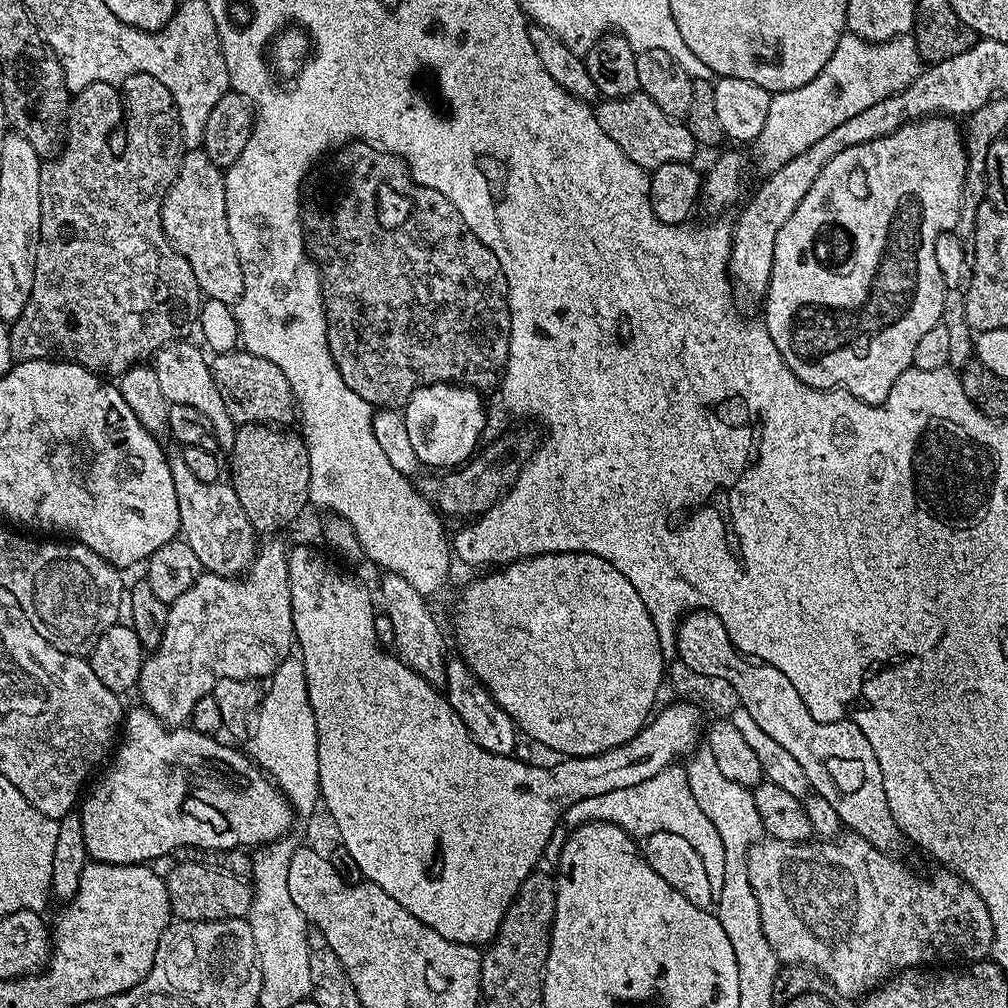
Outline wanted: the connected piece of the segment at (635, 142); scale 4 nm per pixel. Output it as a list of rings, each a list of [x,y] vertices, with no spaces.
[[[635,92],[633,96],[601,99],[594,108],[598,126],[622,146],[622,154],[630,158],[638,167],[655,170],[666,163],[682,163],[691,161],[692,155],[698,152],[695,138],[690,134],[687,123],[667,116],[649,96],[643,92]]]

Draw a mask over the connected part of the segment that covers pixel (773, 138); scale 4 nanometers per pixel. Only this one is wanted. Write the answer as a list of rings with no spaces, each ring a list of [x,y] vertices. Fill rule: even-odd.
[[[846,34],[838,42],[834,54],[830,54],[830,62],[822,66],[818,78],[806,82],[806,86],[798,86],[798,90],[773,95],[770,114],[766,114],[766,126],[762,126],[762,134],[758,134],[754,142],[761,173],[778,171],[804,150],[810,150],[814,142],[826,138],[834,126],[854,118],[854,114],[869,109],[874,102],[882,102],[882,98],[906,90],[921,71],[922,61],[916,49],[915,35],[897,36],[894,40],[871,44],[869,40]]]

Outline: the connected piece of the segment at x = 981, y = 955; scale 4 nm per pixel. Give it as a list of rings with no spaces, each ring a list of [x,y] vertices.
[[[761,838],[748,850],[748,877],[750,886],[758,898],[758,910],[762,918],[762,930],[766,934],[766,942],[776,951],[776,956],[784,966],[803,966],[813,968],[815,972],[825,976],[838,990],[838,994],[849,998],[863,998],[881,984],[892,979],[897,972],[921,966],[967,966],[978,960],[989,959],[994,942],[994,926],[990,918],[990,910],[986,910],[986,902],[966,881],[957,876],[955,871],[940,870],[929,880],[923,880],[916,872],[911,872],[904,864],[896,861],[895,855],[883,852],[866,840],[848,838],[845,844],[840,842],[805,842],[795,844],[790,841]]]

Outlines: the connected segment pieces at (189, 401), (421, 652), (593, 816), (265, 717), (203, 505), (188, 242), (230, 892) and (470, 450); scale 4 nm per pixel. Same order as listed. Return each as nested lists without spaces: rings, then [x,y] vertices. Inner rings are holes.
[[[187,339],[177,340],[156,353],[154,367],[158,374],[158,382],[162,385],[162,394],[166,394],[169,404],[194,406],[194,410],[206,414],[206,418],[210,418],[210,426],[214,426],[216,431],[217,449],[231,450],[238,426],[226,411],[226,402],[222,402],[222,394],[218,394],[209,357],[204,357],[194,345],[188,343],[192,342]]]
[[[385,571],[380,580],[378,604],[382,612],[390,616],[394,625],[394,648],[404,664],[410,666],[420,677],[436,687],[443,687],[446,682],[447,657],[444,656],[444,632],[436,621],[434,613],[428,609],[429,601],[406,578],[397,572]]]
[[[673,766],[662,770],[658,774],[654,774],[654,778],[646,778],[646,782],[638,782],[638,786],[626,786],[626,790],[610,790],[610,794],[582,798],[582,802],[574,802],[574,806],[570,806],[564,811],[563,823],[568,824],[569,829],[574,829],[579,824],[589,824],[599,820],[610,822],[614,826],[626,830],[633,838],[647,838],[650,834],[659,832],[669,832],[686,838],[686,842],[690,842],[690,846],[694,846],[694,850],[698,850],[698,854],[706,866],[706,879],[710,881],[710,894],[713,898],[718,898],[722,894],[722,885],[726,878],[726,846],[722,846],[722,837],[714,827],[714,822],[710,822],[710,818],[706,818],[706,814],[702,814],[702,809],[698,806],[693,791],[690,790],[690,782],[683,767]]]
[[[299,655],[287,656],[274,674],[276,680],[276,712],[261,711],[251,733],[250,755],[263,772],[283,790],[297,817],[307,818],[321,801],[318,782],[318,730],[314,710],[310,706],[306,670]]]
[[[180,454],[171,455],[168,465],[174,478],[174,494],[178,494],[182,538],[194,550],[201,569],[219,576],[239,577],[247,572],[256,557],[258,533],[250,518],[246,518],[246,510],[242,510],[242,502],[238,502],[231,483],[198,482]]]
[[[203,147],[187,149],[181,156],[176,181],[164,196],[162,226],[169,242],[190,262],[201,293],[207,299],[235,305],[244,289],[244,279],[238,250],[234,250],[234,238],[230,238],[228,229],[224,172],[210,162]]]
[[[211,863],[204,864],[176,864],[172,868],[172,873],[167,873],[168,893],[172,903],[173,917],[182,920],[229,920],[230,918],[247,917],[252,905],[252,886],[247,880],[240,879],[239,876],[223,872],[221,868],[213,868]]]
[[[431,384],[416,389],[416,393],[404,405],[402,415],[419,463],[424,468],[428,467],[428,470],[455,470],[473,459],[481,443],[486,417],[486,400],[475,388],[466,388],[463,384]]]

